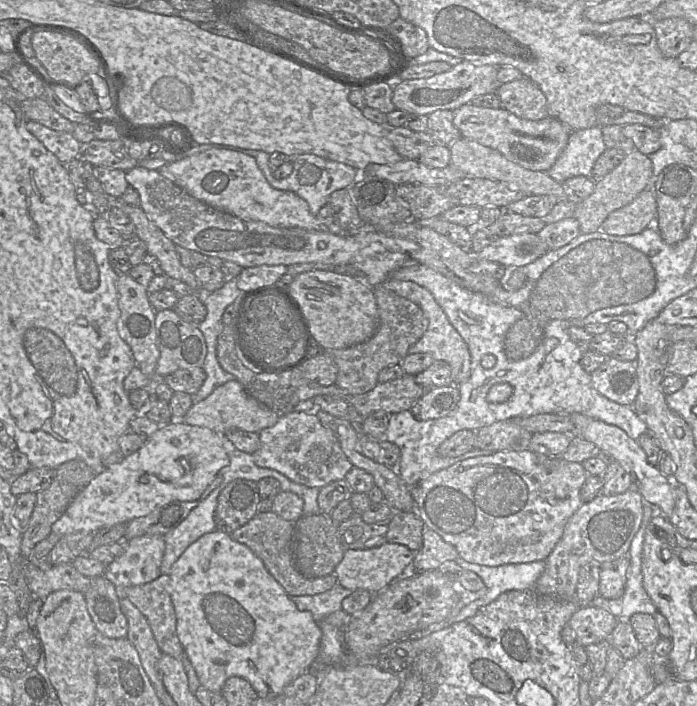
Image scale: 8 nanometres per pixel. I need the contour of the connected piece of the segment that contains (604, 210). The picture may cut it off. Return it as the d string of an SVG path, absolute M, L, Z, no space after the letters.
M636 149L633 150L608 174L595 180L595 189L591 195L577 201L573 217L579 223L580 233L588 234L599 231L607 216L634 200L647 187L652 177L653 165L650 157Z

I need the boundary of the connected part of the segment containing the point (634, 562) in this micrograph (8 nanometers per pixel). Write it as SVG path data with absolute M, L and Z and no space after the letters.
M645 503L641 525L629 548L629 569L625 591L620 598L596 596L589 604L604 608L619 620L628 620L635 613L654 615L658 610L643 585L642 551L647 525L655 515L655 507Z

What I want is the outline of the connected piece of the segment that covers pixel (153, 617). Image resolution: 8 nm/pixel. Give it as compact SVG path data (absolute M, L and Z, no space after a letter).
M162 574L152 582L138 586L120 588L118 590L120 590L120 599L121 597L129 599L132 604L146 617L161 652L169 654L182 661L185 650L176 631L177 618L169 593L169 585L169 575Z

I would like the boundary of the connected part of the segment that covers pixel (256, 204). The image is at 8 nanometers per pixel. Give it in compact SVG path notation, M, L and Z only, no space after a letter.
M211 148L166 162L158 171L197 199L243 220L261 221L275 227L327 230L298 194L272 187L250 155Z

